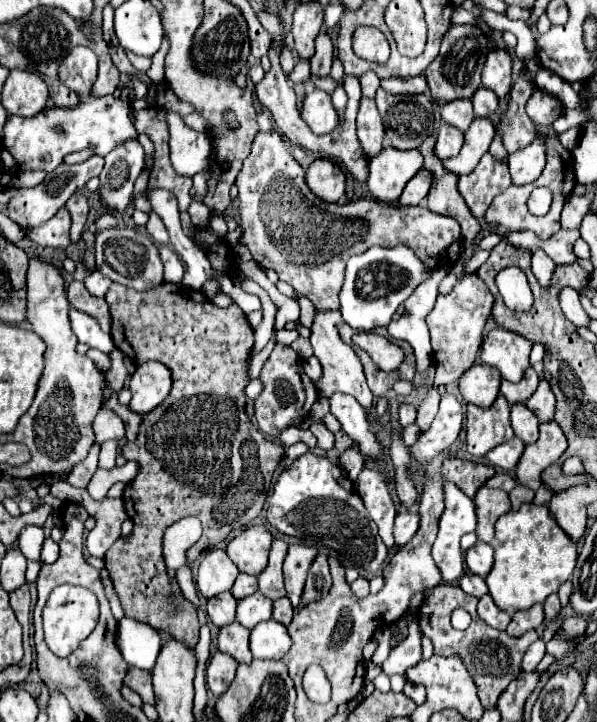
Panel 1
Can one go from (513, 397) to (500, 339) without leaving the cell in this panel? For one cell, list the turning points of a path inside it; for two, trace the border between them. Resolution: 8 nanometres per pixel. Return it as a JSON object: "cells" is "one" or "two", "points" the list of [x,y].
{"cells":"two","points":[[503,380],[517,383],[521,381],[526,369],[531,366]]}

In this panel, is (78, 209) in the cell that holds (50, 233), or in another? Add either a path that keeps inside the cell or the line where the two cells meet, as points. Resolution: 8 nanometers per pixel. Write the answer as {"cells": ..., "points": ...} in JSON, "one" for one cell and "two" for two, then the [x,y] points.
{"cells":"two","points":[[65,207],[70,212],[72,220],[70,228],[70,239],[72,243]]}

